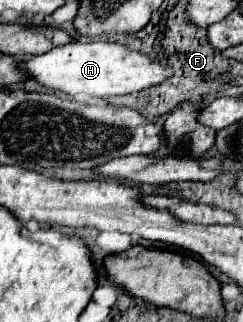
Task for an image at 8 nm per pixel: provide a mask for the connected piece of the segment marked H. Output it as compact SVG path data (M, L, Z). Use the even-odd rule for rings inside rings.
M93 41L93 43L69 43L63 47L55 47L53 51L47 51L45 55L29 57L27 63L19 63L21 69L27 69L27 73L37 79L41 85L61 91L69 97L75 97L79 93L87 93L91 97L105 97L105 95L125 95L149 89L153 85L163 83L173 75L173 69L149 59L145 53L137 53L127 49L119 43L107 43L107 41Z

